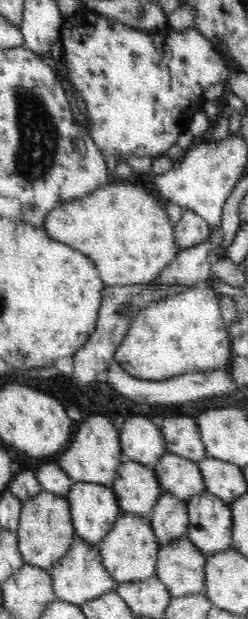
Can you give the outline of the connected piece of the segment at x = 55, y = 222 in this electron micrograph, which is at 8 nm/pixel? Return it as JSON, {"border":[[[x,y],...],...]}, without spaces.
{"border":[[[122,180],[106,183],[82,198],[59,203],[47,214],[44,228],[50,238],[56,238],[58,242],[64,242],[66,246],[85,254],[98,269],[106,287],[151,282],[180,252],[174,241],[174,226],[166,214],[164,201],[155,191],[148,192],[141,184],[125,184]]]}

